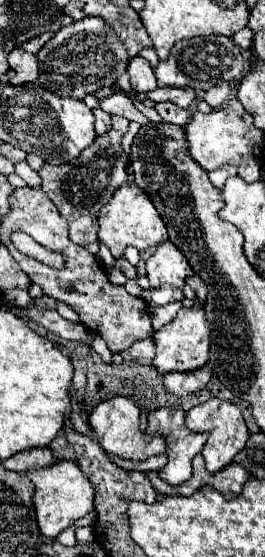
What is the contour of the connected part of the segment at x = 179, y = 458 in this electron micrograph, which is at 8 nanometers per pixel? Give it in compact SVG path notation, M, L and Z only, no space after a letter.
M158 408L148 414L146 436L160 436L166 440L168 464L158 470L158 476L170 486L184 484L192 476L192 458L206 444L206 434L190 434L184 426L184 410Z

